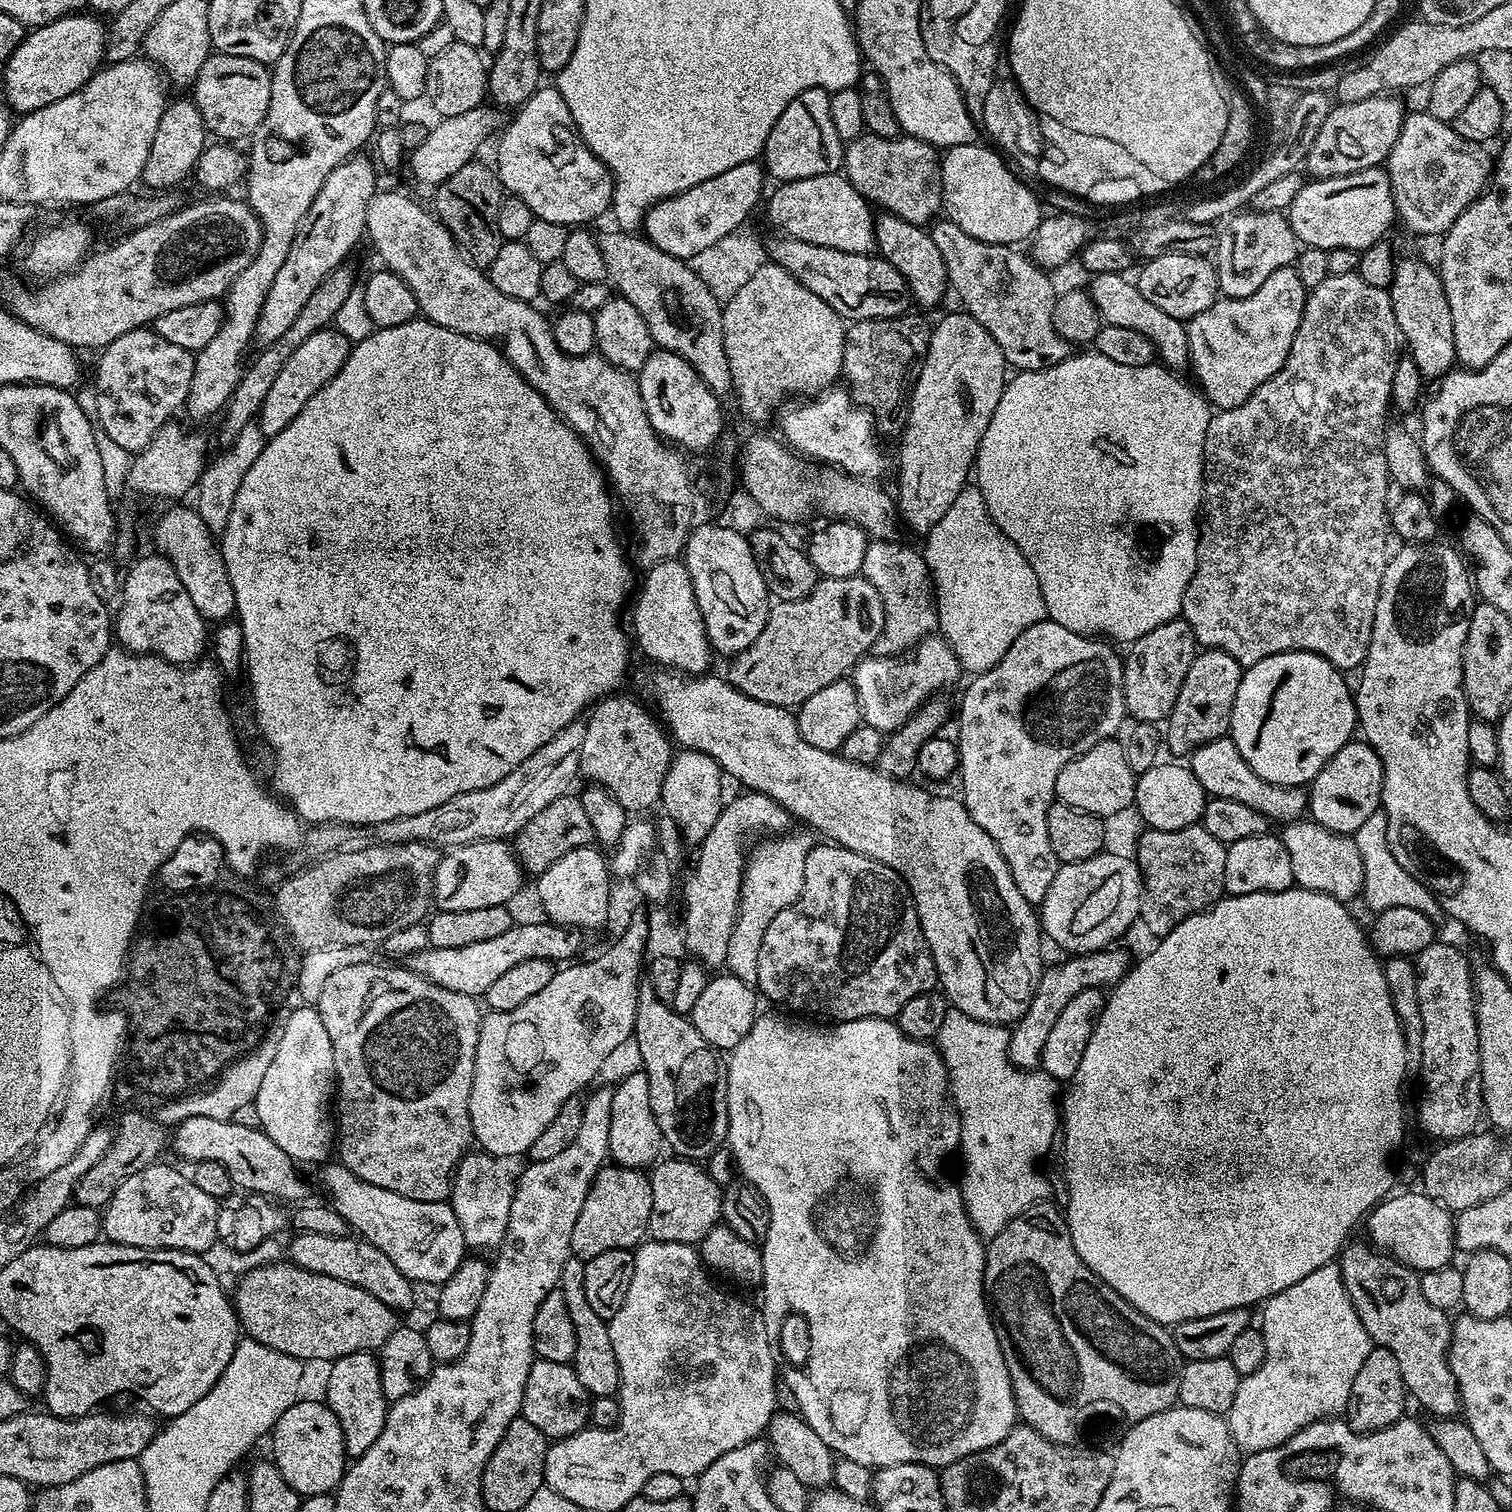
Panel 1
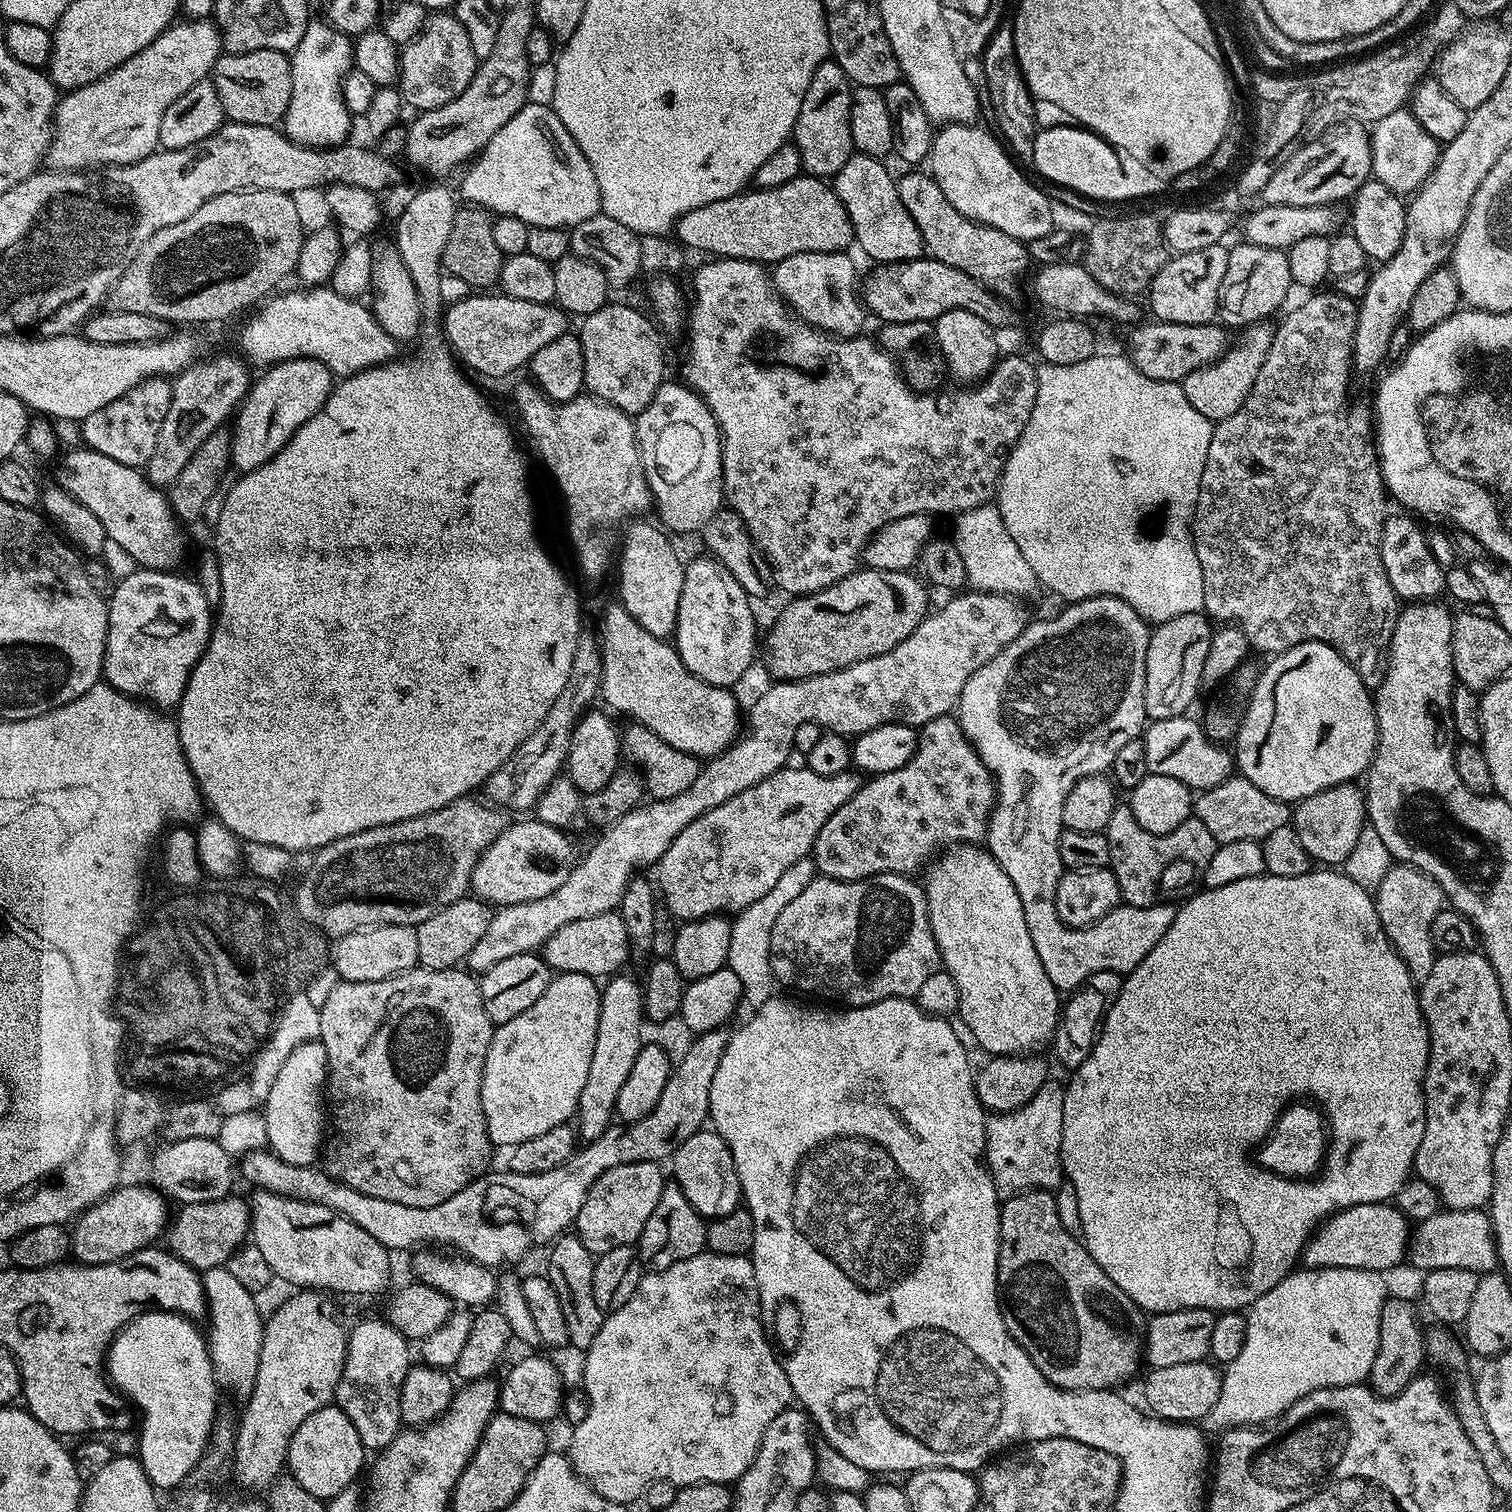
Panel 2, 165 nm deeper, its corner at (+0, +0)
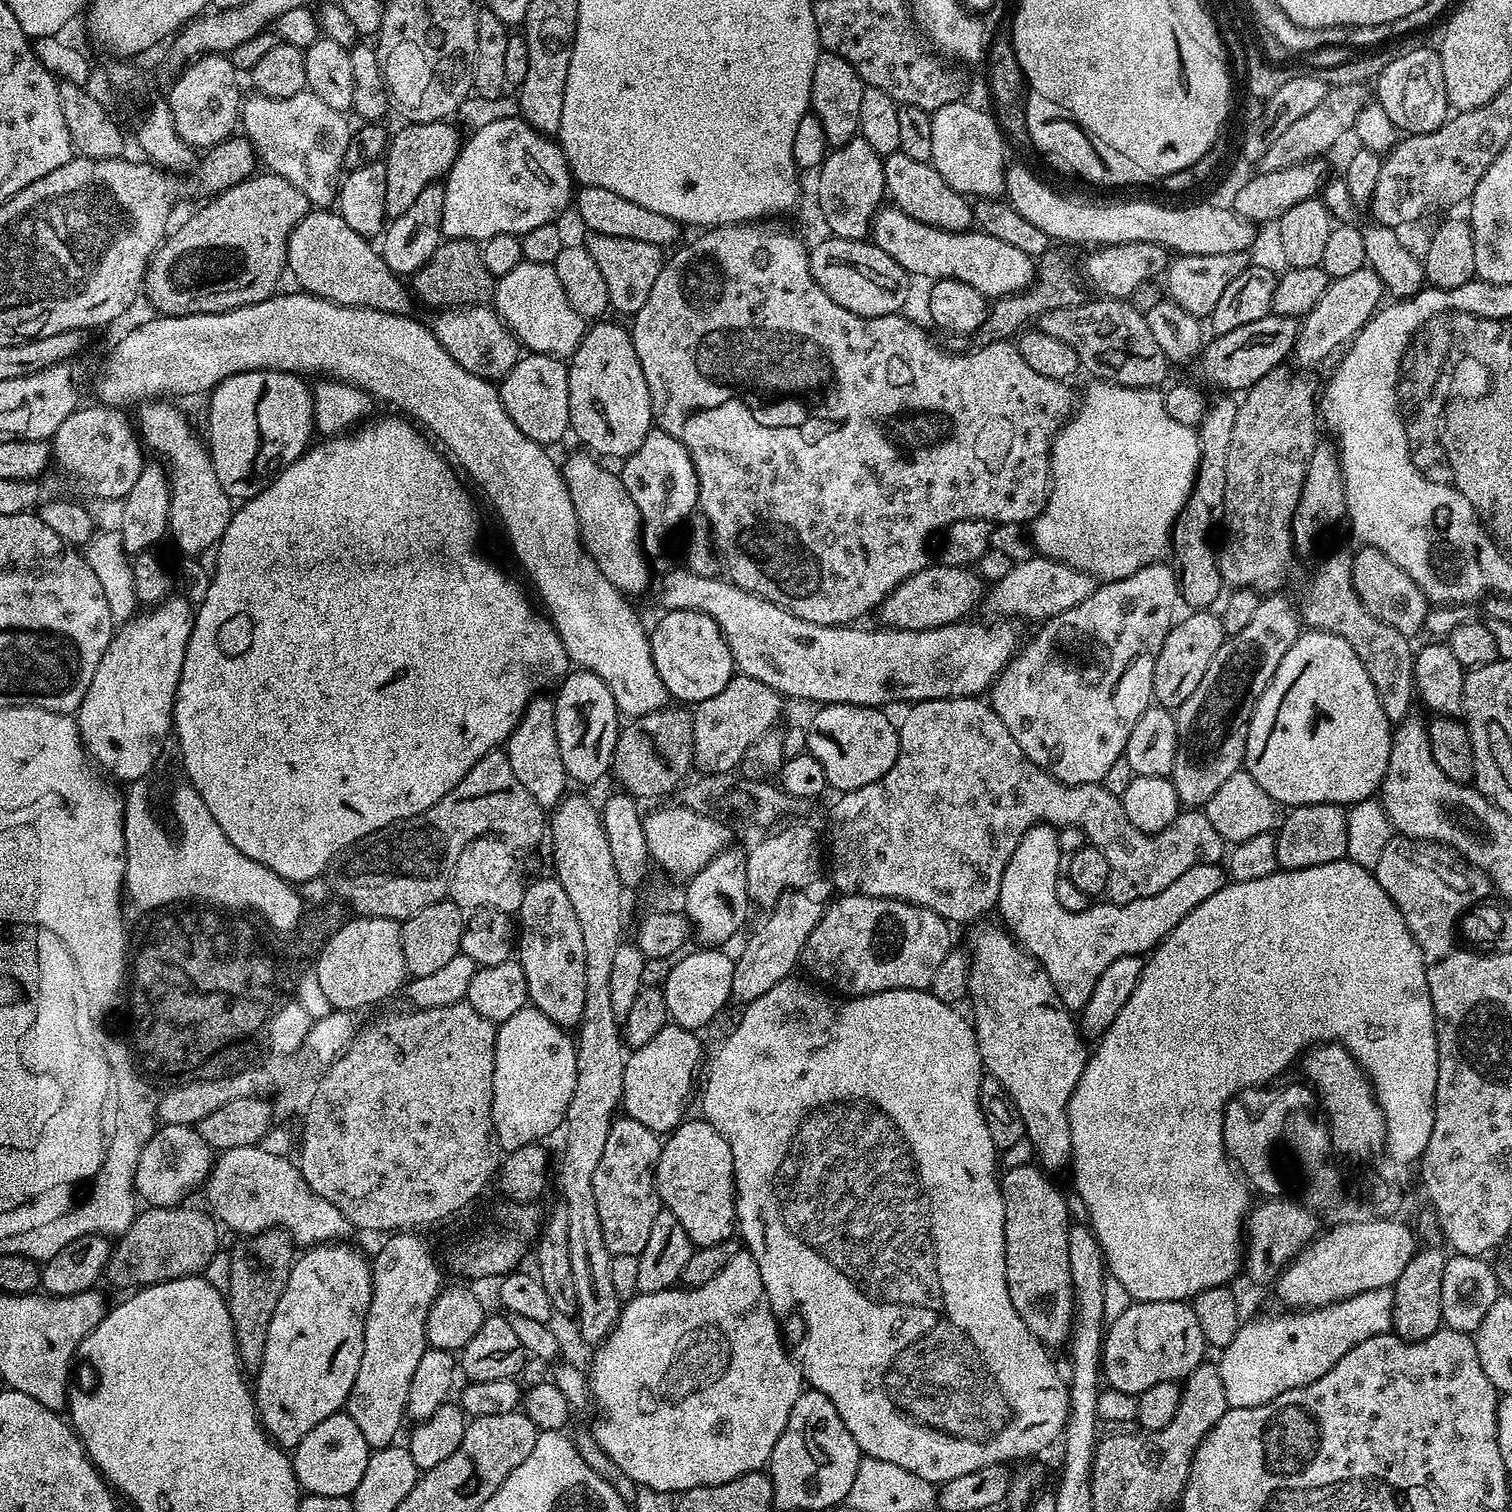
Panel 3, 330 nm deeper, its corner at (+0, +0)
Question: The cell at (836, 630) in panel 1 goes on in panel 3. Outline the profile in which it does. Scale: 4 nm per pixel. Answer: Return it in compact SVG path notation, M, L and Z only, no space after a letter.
M939 562L929 563L923 568L899 584L894 591L884 599L882 613L884 612L884 624L890 628L902 630L930 630L941 628L947 624L954 624L965 619L967 612L976 608L980 599L985 599L985 581L979 571L972 568L955 568Z

